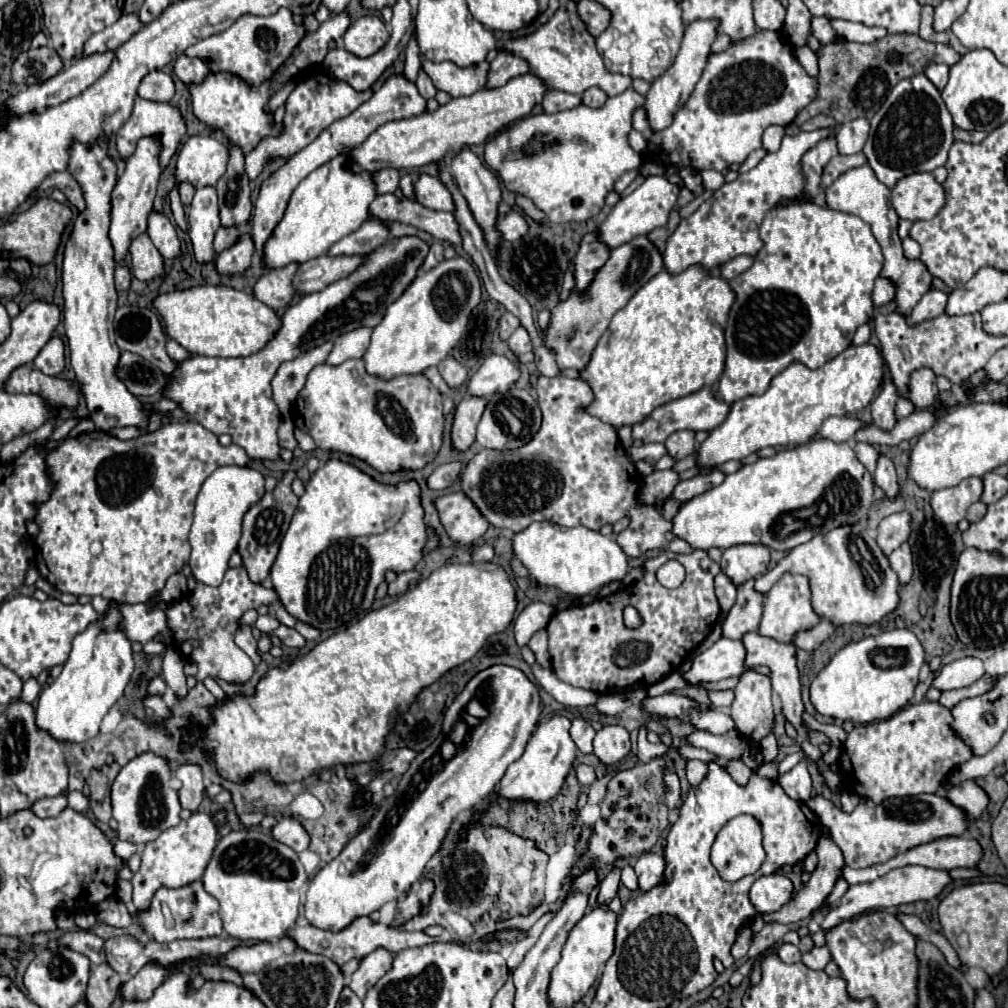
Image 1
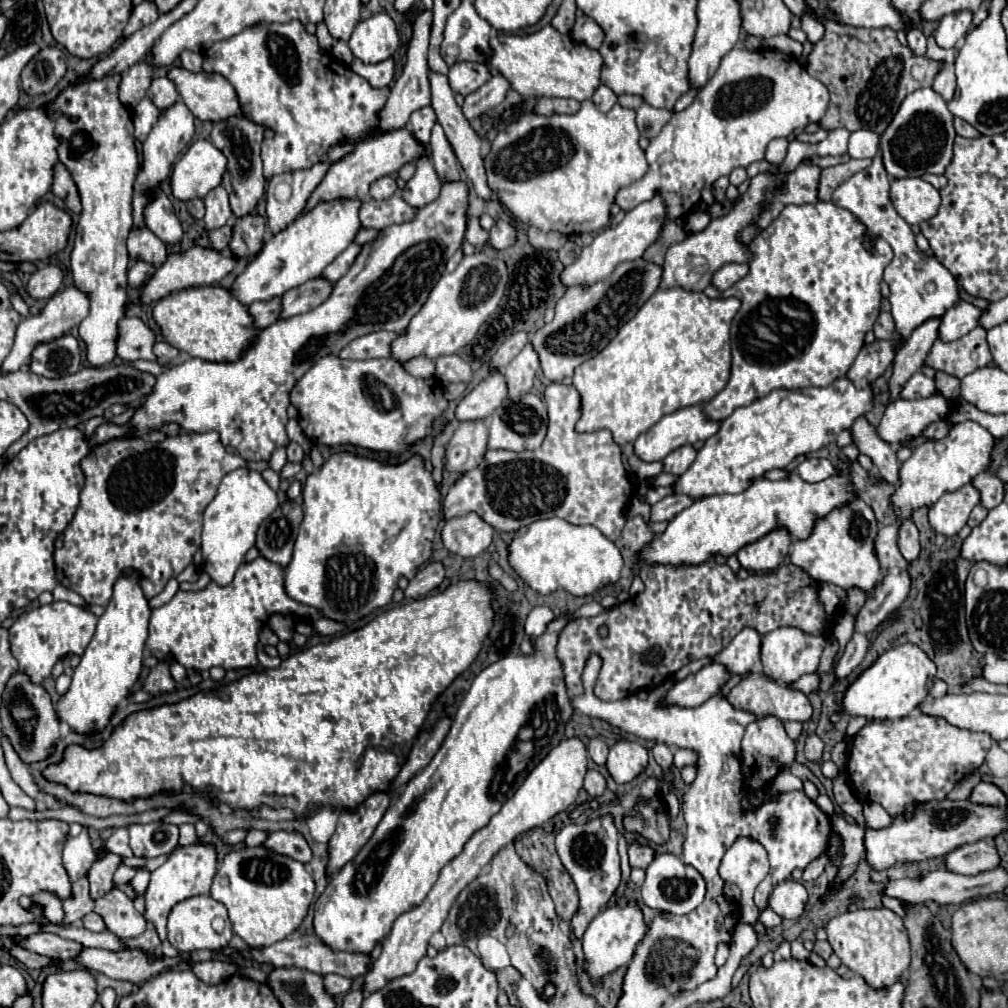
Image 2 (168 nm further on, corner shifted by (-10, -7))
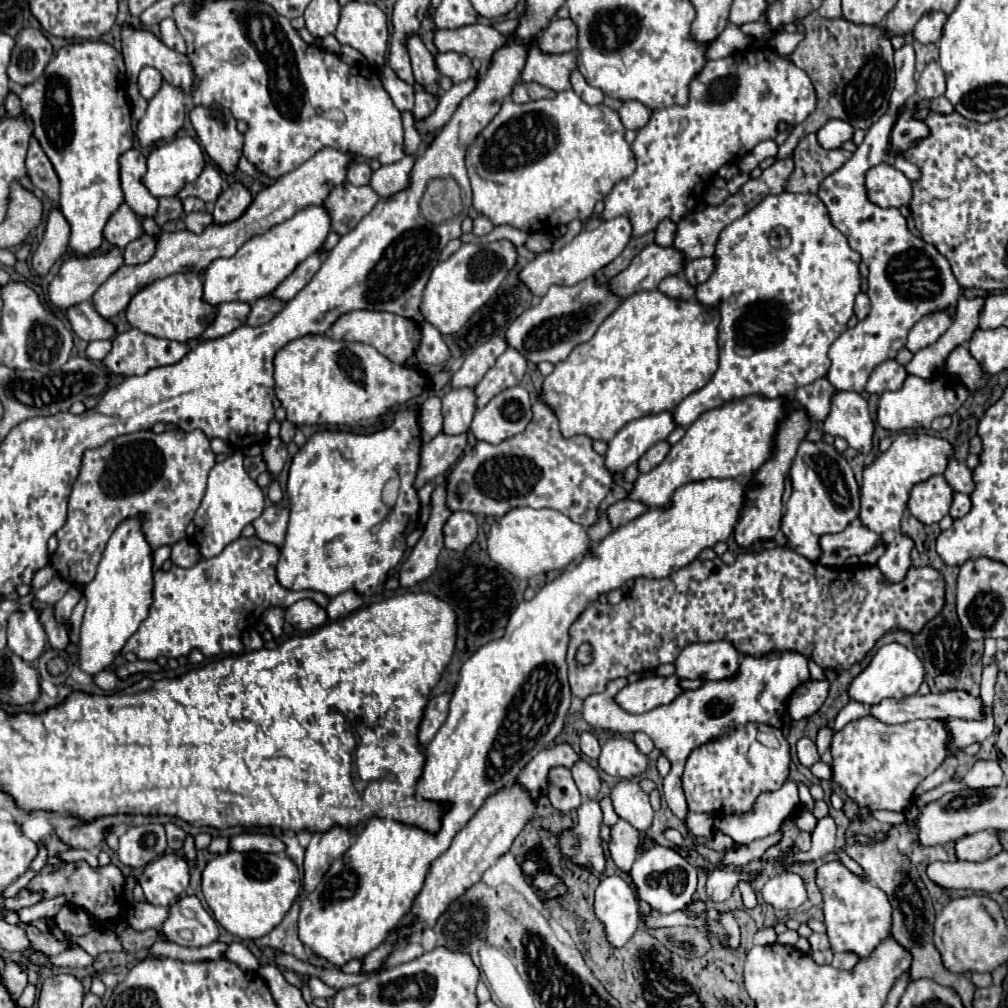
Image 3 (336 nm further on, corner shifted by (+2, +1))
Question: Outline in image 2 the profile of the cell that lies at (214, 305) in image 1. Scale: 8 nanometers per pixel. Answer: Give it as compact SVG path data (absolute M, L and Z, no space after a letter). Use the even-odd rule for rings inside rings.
M214 285L182 289L160 299L152 317L166 343L206 361L236 361L258 333L258 329L250 325L248 307L242 305L228 289Z

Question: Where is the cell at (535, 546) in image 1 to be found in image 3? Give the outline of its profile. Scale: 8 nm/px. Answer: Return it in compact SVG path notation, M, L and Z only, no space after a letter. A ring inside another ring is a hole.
M522 507L522 509L512 509L508 511L502 519L496 519L490 533L488 533L488 553L494 563L504 567L508 573L512 573L518 579L530 579L540 573L550 573L550 571L562 571L570 567L572 563L578 563L582 557L592 553L592 541L588 537L586 527L574 523L570 517L558 513L556 509L532 509L532 507Z

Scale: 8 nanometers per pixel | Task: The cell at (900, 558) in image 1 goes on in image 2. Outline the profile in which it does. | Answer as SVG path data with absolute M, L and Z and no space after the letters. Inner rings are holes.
M964 421L964 423L956 423L950 429L948 437L944 437L940 441L928 439L928 441L920 443L918 447L914 447L912 457L902 463L900 485L896 487L894 495L890 497L890 507L894 509L896 517L900 519L898 547L908 561L914 561L920 553L918 529L912 523L912 511L934 505L934 501L938 501L938 497L942 497L942 493L960 489L962 485L968 485L976 473L986 471L986 467L990 463L992 447L994 447L994 437L982 425L978 425L974 421Z

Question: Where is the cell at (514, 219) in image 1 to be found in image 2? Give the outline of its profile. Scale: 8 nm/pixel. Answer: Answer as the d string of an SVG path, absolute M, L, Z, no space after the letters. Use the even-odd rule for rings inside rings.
M496 221L494 227L488 231L490 233L490 239L492 239L492 245L496 249L508 249L510 245L514 245L516 241L516 233L514 233L514 227L506 221Z

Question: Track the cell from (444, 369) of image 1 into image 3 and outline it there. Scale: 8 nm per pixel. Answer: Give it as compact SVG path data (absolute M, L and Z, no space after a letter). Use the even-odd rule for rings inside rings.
M428 323L422 325L422 341L416 351L416 359L418 365L436 365L436 367L444 367L450 361L448 345L444 343L438 329L434 329Z

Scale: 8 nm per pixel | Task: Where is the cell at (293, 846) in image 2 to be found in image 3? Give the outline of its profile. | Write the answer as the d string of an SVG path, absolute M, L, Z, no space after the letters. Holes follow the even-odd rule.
M240 833L230 839L230 851L262 851L262 853L284 853L286 845L266 833Z

